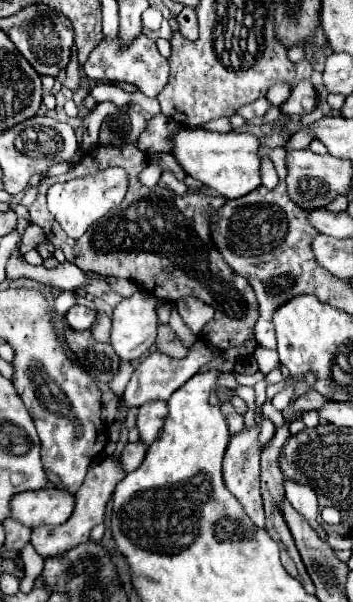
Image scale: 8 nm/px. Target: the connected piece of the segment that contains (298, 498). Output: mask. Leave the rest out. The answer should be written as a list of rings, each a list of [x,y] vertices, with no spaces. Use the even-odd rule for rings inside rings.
[[[285,478],[285,496],[293,504],[293,508],[297,512],[301,512],[309,520],[309,524],[319,532],[319,536],[325,540],[325,530],[317,524],[317,512],[319,510],[317,510],[315,492],[309,486],[303,486],[303,484],[297,484],[297,482]]]

